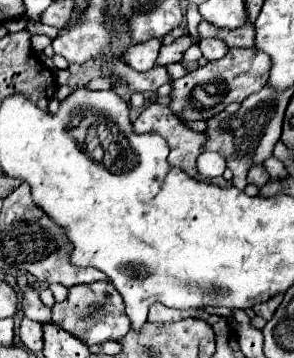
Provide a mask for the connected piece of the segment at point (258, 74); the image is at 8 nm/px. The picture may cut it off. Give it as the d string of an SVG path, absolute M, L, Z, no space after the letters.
M228 49L228 53L222 59L210 61L204 67L198 67L192 73L186 73L184 77L174 81L170 109L182 115L184 121L210 119L222 109L226 109L226 105L234 101L242 103L252 93L258 93L266 85L268 71L270 57L266 57L266 53L258 49Z

